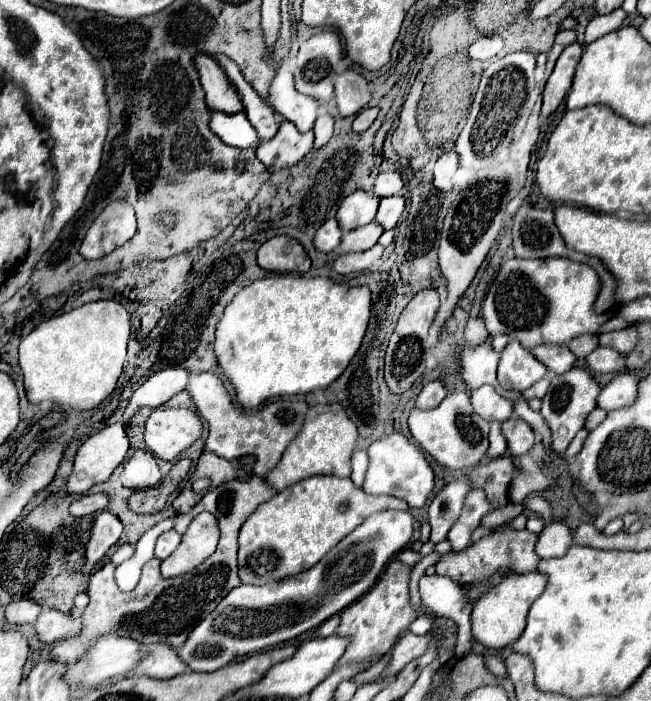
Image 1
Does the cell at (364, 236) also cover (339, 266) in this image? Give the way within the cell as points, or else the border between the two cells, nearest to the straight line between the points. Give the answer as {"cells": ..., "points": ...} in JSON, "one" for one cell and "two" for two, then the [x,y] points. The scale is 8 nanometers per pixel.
{"cells":"two","points":[[341,253],[345,254],[350,252],[366,251],[367,249],[371,249],[371,247],[374,247],[376,245]]}

